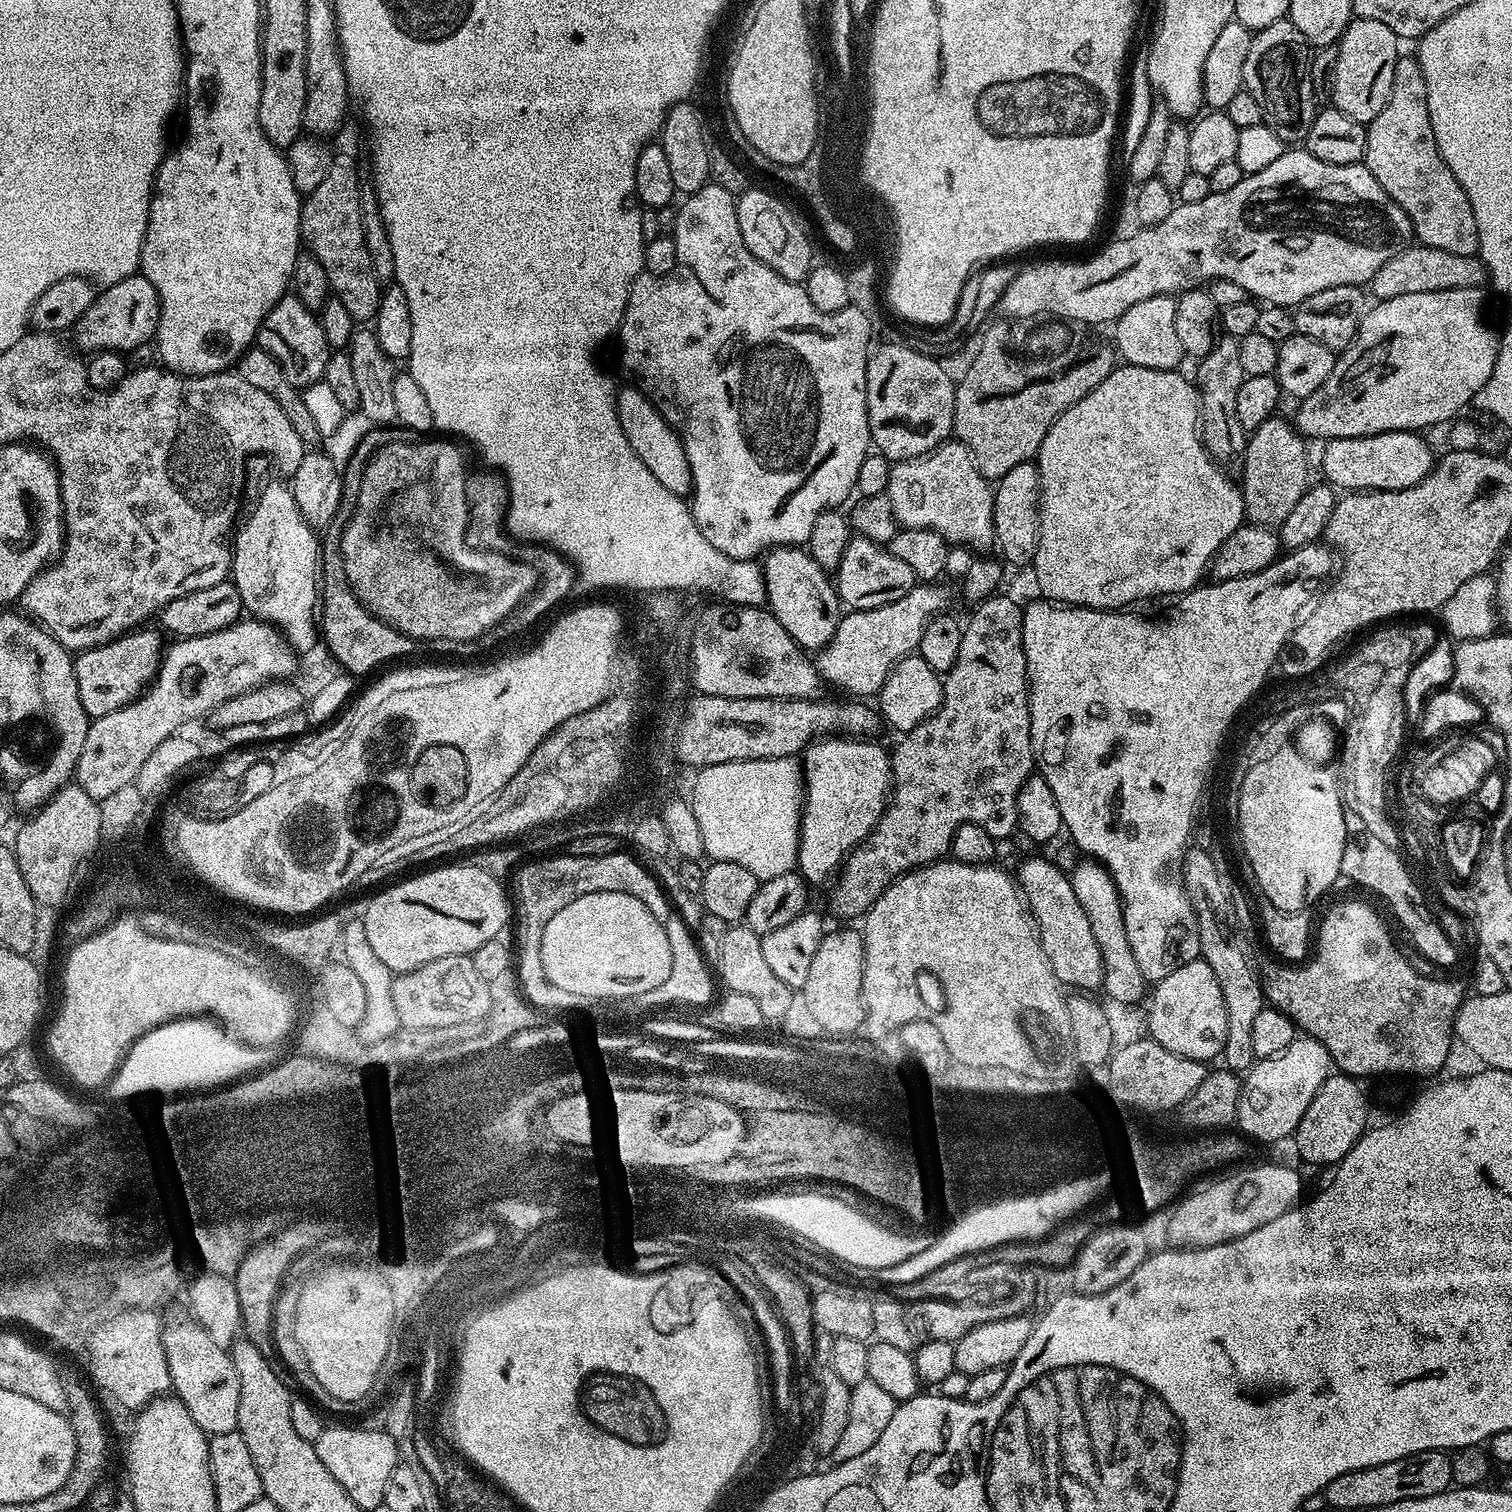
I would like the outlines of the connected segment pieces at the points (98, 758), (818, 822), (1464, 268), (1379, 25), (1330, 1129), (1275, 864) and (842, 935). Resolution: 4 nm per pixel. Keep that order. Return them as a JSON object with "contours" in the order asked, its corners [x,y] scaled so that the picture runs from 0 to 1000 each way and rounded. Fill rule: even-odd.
{"contours":[[[[126,421],[117,423],[116,425],[112,431],[110,429],[108,432],[103,449],[90,462],[82,468],[63,474],[58,479],[49,516],[64,530],[87,519],[91,509],[94,509],[94,504],[97,504],[110,488],[117,486],[121,479],[136,476],[132,472],[132,429],[138,429],[138,423]]],[[[540,488],[530,498],[532,530],[529,538],[529,559],[526,571],[528,578],[535,585],[547,585],[555,577],[563,562],[576,553],[581,543],[585,540],[590,522],[590,503],[588,495],[579,491],[577,488]]],[[[929,163],[927,164],[919,173],[911,176],[911,179],[908,181],[906,186],[906,193],[910,195],[911,199],[925,197],[927,194],[943,194],[946,192],[962,192],[962,190],[978,190],[982,187],[983,178],[978,171],[976,169],[968,169],[967,168],[958,168],[956,165],[948,165],[941,163]]],[[[895,13],[892,19],[883,30],[885,33],[885,44],[882,46],[880,71],[893,75],[899,82],[905,83],[917,70],[919,62],[919,54],[922,54],[922,44],[925,39],[925,24],[917,15]]],[[[880,710],[869,724],[869,729],[864,731],[864,737],[861,737],[856,749],[857,762],[864,769],[883,771],[902,751],[906,743],[906,728],[897,717],[899,716],[895,712]]],[[[857,494],[853,497],[846,497],[845,499],[841,499],[841,502],[837,504],[826,508],[823,513],[823,516],[821,517],[820,524],[820,552],[821,557],[823,558],[823,566],[825,568],[827,573],[829,574],[829,581],[830,586],[833,589],[836,591],[836,593],[844,600],[849,603],[862,603],[868,598],[883,582],[887,581],[886,573],[888,573],[888,562],[890,560],[890,554],[892,550],[890,549],[890,544],[889,538],[890,536],[890,530],[888,528],[888,519],[880,509],[880,507],[875,505],[870,505],[869,503],[865,503],[864,501]]],[[[567,614],[546,617],[541,630],[538,631],[535,646],[530,654],[530,661],[536,667],[538,675],[542,677],[544,683],[549,685],[561,685],[571,679],[572,673],[570,647],[572,647],[572,646],[571,618]]]]}

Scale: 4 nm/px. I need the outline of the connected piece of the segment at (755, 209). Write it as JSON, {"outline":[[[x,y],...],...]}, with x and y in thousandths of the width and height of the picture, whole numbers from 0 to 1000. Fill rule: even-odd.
{"outline":[[[495,123],[487,130],[487,141],[488,152],[491,152],[491,160],[493,160],[493,165],[496,165],[501,173],[509,176],[512,181],[521,185],[530,187],[537,181],[537,161],[520,133],[515,132],[512,128],[505,124]]]}

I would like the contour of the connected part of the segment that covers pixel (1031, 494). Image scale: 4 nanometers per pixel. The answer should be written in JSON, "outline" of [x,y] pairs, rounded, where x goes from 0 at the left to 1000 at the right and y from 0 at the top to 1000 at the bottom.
{"outline":[[[683,304],[671,308],[671,311],[667,312],[658,321],[656,345],[659,351],[657,360],[659,363],[661,362],[661,367],[672,376],[677,376],[679,373],[681,375],[685,369],[688,350],[688,312]]]}

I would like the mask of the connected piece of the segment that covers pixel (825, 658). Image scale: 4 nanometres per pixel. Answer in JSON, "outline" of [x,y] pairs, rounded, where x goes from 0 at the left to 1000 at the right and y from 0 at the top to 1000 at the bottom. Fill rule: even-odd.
{"outline":[[[608,385],[602,393],[597,393],[594,398],[586,398],[586,401],[578,403],[559,404],[552,422],[549,422],[546,429],[542,429],[540,434],[542,435],[539,435],[543,450],[566,462],[579,461],[591,440],[608,429],[610,418],[615,411],[628,404],[627,392],[623,387],[622,385]]]}

